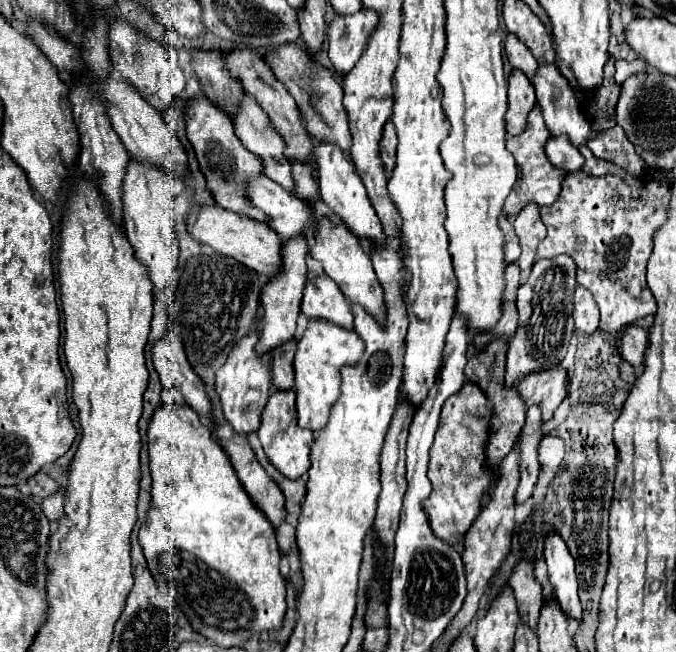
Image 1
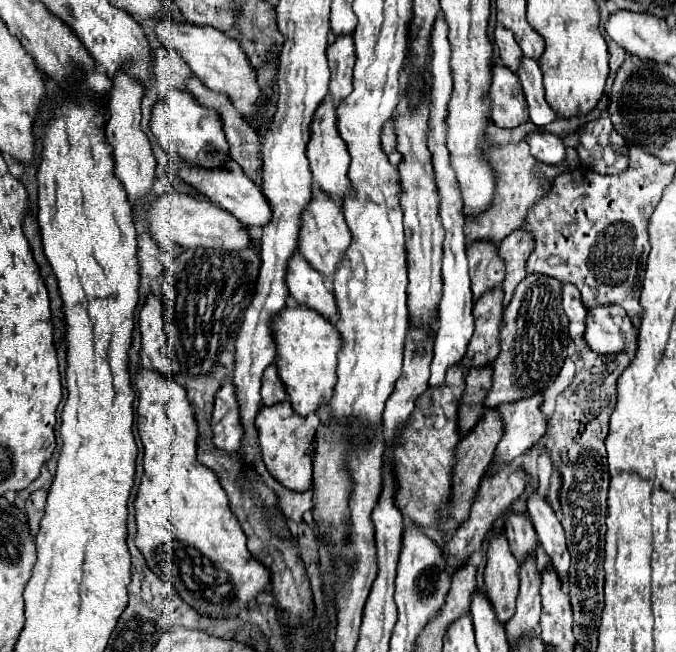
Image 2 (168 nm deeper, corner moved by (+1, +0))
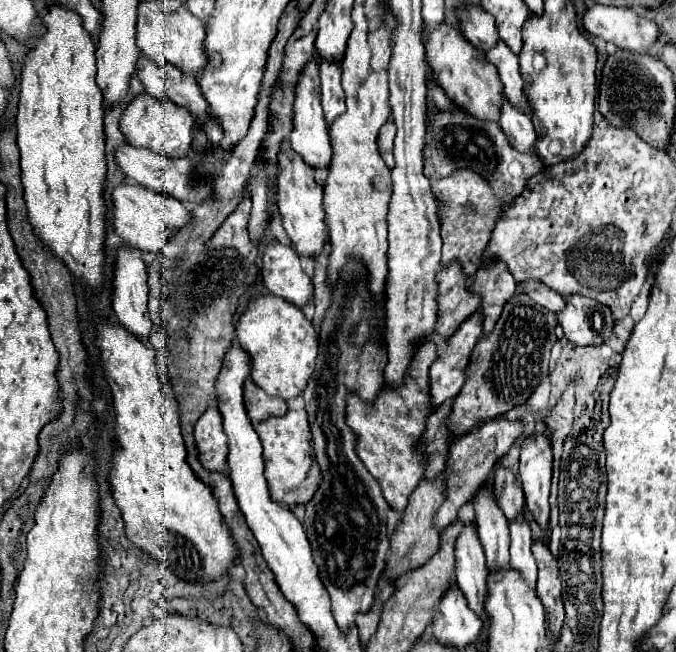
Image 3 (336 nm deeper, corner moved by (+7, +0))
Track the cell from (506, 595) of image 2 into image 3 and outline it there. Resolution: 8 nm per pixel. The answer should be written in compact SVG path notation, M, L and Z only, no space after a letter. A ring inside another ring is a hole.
M488 485L478 489L474 497L474 509L476 509L476 527L478 527L480 543L484 547L488 569L490 571L496 571L498 567L504 569L510 563L508 521L500 513Z

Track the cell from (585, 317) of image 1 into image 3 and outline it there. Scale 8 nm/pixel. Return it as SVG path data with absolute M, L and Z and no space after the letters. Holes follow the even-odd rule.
M524 281L526 285L526 293L542 307L560 313L564 309L564 297L560 293L556 293L554 289L550 289L548 285L544 285L542 281Z

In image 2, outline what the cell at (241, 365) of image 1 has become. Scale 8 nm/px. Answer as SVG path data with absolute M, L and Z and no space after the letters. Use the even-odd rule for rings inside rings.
M226 379L216 395L212 413L212 443L226 453L238 453L242 445L242 425L238 421L238 403L234 397L234 385Z

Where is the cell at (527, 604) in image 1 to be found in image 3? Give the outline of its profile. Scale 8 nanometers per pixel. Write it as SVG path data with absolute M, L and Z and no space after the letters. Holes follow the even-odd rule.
M498 467L496 469L496 481L494 481L494 497L502 513L508 521L516 519L524 511L524 495L522 489L516 485L516 475L512 475L508 469Z

